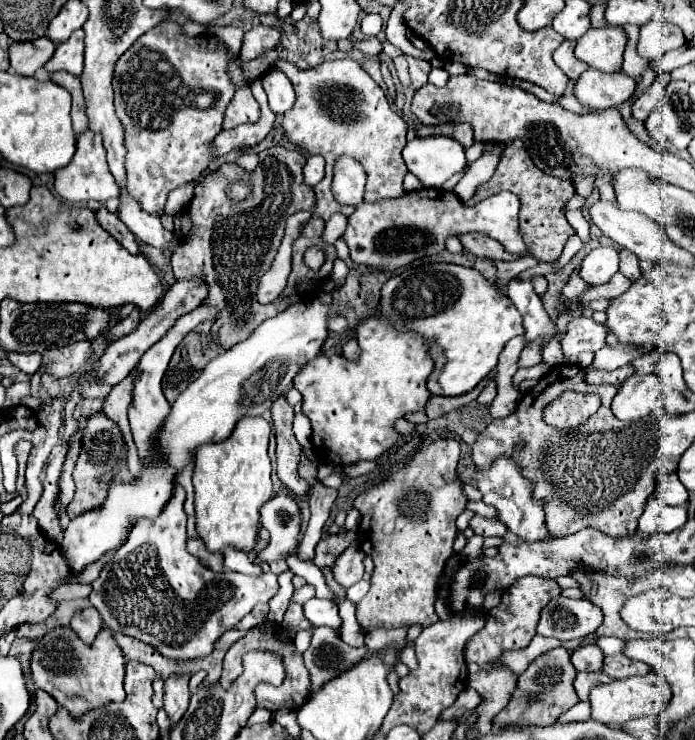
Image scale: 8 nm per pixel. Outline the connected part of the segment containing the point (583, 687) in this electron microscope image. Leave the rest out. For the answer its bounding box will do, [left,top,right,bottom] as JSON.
[575,671,613,701]

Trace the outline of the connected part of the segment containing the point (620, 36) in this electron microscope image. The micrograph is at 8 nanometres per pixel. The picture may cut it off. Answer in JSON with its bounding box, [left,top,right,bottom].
[575,27,627,73]

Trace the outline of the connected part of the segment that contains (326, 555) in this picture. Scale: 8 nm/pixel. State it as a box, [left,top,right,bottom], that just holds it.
[313,531,357,567]

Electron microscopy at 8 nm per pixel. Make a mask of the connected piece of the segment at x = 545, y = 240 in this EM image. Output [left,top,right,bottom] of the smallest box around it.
[463,139,575,261]

